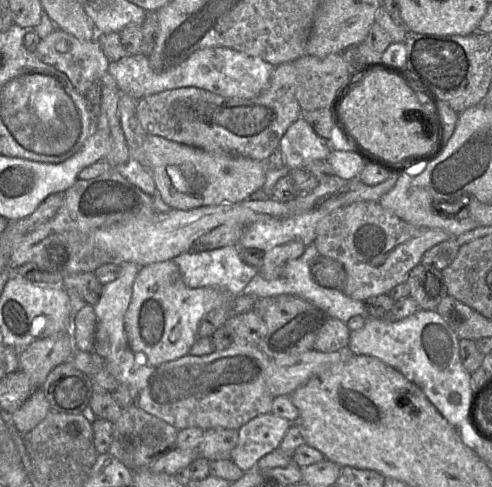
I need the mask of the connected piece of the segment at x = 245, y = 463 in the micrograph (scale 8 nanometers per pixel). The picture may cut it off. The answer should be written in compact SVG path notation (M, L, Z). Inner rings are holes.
M262 414L239 429L238 442L231 452L231 460L243 471L256 468L257 462L279 448L293 424L274 414Z

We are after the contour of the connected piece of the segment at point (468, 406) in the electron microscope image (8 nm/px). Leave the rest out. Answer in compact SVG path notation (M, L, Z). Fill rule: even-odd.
M420 308L414 314L396 322L384 318L367 318L361 329L350 331L348 348L355 355L375 357L402 373L405 378L421 388L441 415L457 428L460 423L471 417L473 405L470 373L465 370L460 360L459 341L456 333L437 310Z

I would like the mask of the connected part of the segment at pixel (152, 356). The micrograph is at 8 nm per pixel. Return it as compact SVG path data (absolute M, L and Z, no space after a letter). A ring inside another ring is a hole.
M174 260L141 267L124 318L129 346L146 364L155 367L189 355L204 316L213 309L229 305L232 298L228 292L218 287L188 287Z

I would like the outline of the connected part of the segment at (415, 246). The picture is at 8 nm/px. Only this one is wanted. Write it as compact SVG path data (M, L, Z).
M361 201L335 209L323 217L317 223L313 243L319 255L335 260L343 266L346 281L342 292L352 299L365 301L372 296L388 294L393 287L406 282L409 272L421 263L424 253L450 238L449 233L442 229L415 226L402 220L392 211L384 208L380 202Z

